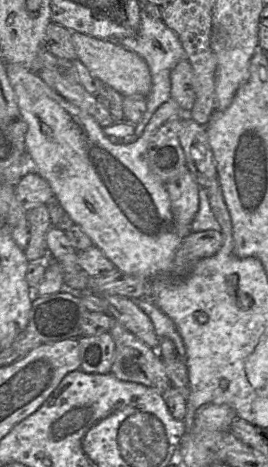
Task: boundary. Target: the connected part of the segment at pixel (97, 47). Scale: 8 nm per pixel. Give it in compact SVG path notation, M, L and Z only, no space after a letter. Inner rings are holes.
M71 32L77 59L90 74L109 85L123 97L141 95L146 97L151 90L151 76L144 60L135 52L115 41L98 39L86 34Z

